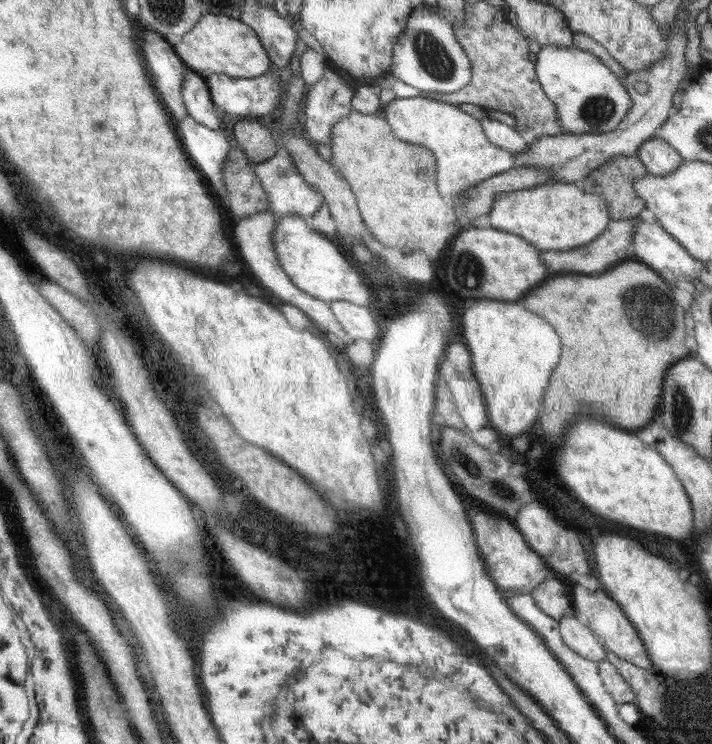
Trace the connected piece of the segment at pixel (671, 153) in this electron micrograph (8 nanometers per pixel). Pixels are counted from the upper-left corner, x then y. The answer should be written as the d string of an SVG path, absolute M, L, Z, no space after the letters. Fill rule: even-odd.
M660 137L643 142L636 155L645 163L649 174L660 177L674 173L683 161L680 153Z

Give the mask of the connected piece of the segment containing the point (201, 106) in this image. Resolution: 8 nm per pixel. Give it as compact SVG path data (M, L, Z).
M186 68L183 85L182 96L183 102L188 114L196 121L204 126L210 127L212 130L220 128L220 120L214 114L214 104L212 104L212 92L205 78L200 78L197 72Z

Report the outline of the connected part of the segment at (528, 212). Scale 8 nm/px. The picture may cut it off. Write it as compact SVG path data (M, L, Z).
M545 182L526 190L500 193L494 197L490 212L490 224L496 229L526 238L526 242L534 242L538 250L572 250L576 246L584 246L601 236L608 228L608 210L606 199L602 195L582 190L575 183Z

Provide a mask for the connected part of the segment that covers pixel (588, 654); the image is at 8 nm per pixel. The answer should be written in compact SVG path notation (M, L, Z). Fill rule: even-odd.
M579 616L561 618L559 620L559 631L563 641L576 654L597 663L601 660L607 660L604 644Z

